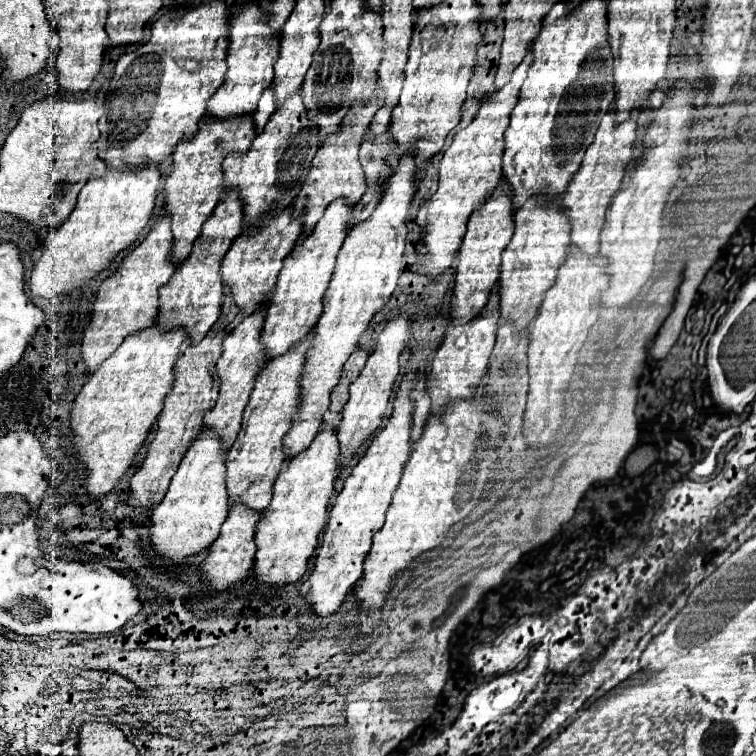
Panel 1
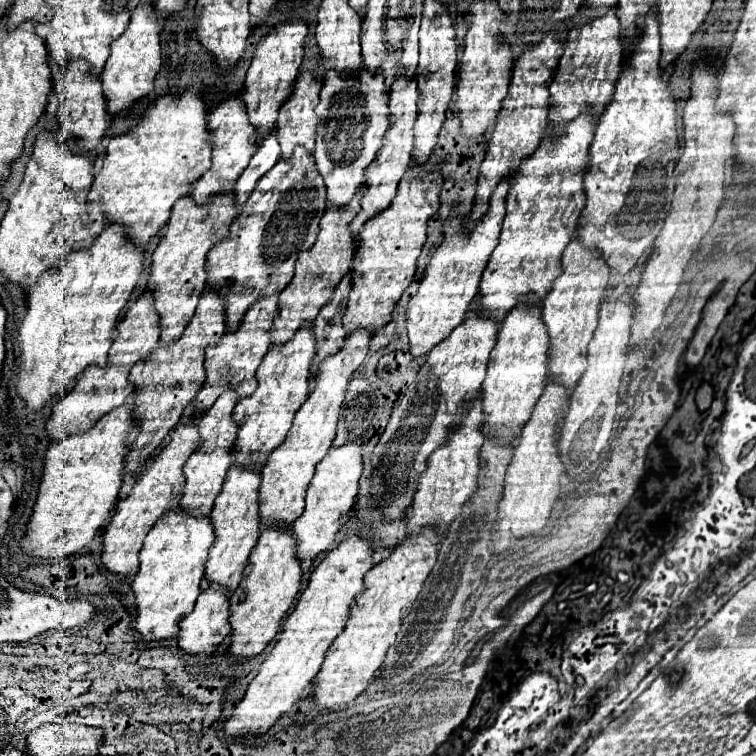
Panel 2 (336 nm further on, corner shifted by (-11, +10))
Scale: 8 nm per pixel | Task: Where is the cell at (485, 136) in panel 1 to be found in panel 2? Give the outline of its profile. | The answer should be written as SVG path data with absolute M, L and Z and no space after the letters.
M503 178L489 198L487 214L475 220L473 228L467 224L467 218L463 218L457 212L457 206L453 206L449 218L443 220L443 242L433 252L431 262L423 270L423 280L419 284L419 290L409 300L407 306L407 330L409 330L411 354L415 356L427 354L435 344L447 338L451 330L459 326L459 322L463 322L471 300L479 292L479 282L487 266L487 260L499 242L501 222L505 216L507 190L509 190L509 178Z

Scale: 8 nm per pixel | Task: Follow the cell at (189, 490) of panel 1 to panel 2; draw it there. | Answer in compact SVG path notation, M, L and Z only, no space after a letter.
M183 508L167 510L159 522L149 530L141 548L141 566L131 584L137 598L135 628L143 640L175 638L183 616L187 616L201 592L203 566L207 562L209 548L213 546L215 530L209 516L193 516Z

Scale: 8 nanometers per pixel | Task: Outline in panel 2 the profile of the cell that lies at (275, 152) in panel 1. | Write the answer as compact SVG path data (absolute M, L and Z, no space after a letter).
M295 148L289 160L279 160L265 176L259 178L251 196L243 204L243 212L231 222L227 238L221 238L207 254L207 284L215 288L227 288L223 292L229 294L229 302L225 304L227 328L237 328L245 310L261 294L273 294L287 286L287 282L293 278L293 272L295 272L297 254L301 250L311 248L311 244L315 242L323 212L325 212L323 178L319 170L315 170L313 156L307 154L307 150Z

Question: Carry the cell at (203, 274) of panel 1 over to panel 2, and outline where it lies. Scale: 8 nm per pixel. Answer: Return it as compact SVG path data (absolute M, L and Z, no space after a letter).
M207 286L199 298L197 310L187 324L183 336L179 336L177 342L171 342L169 346L157 348L149 354L147 360L137 362L131 368L129 382L135 386L135 418L141 424L141 434L131 444L131 450L127 454L127 472L137 472L141 468L141 462L151 456L151 452L161 446L161 442L167 438L169 430L179 422L185 408L191 404L195 394L199 392L203 380L205 380L205 348L209 344L215 344L219 336L225 332L225 302L223 294L219 290L211 290Z

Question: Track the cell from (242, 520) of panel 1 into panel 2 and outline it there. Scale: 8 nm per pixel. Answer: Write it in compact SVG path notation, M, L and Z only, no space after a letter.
M209 582L207 590L199 594L193 612L181 620L177 644L191 656L213 652L231 632L229 616L229 594Z

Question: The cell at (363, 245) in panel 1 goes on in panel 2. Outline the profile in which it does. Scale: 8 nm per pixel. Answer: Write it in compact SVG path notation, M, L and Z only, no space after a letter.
M355 330L355 334L347 334L339 352L323 358L317 374L311 378L313 392L309 392L305 404L297 410L293 418L293 426L287 432L287 438L269 454L265 466L261 468L261 486L259 486L259 514L263 524L281 522L285 526L293 524L295 518L303 514L305 508L305 492L315 474L315 464L327 454L329 446L335 438L335 426L341 410L341 402L345 398L345 388L361 366L369 352L371 334L367 330Z

